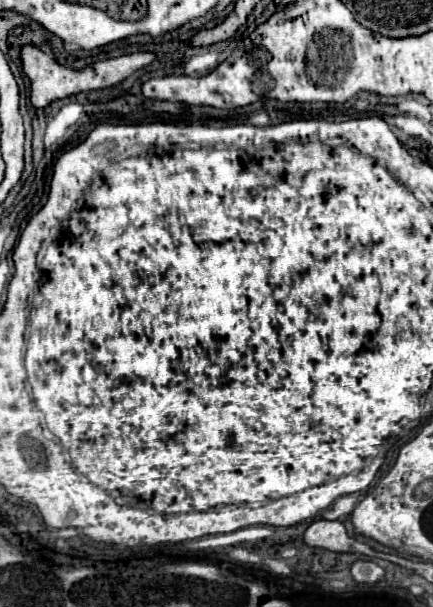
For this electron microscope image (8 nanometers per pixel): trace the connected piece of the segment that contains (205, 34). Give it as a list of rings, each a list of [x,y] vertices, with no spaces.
[[[204,29],[198,31],[192,39],[190,39],[192,47],[200,47],[200,45],[212,45],[212,29]]]

